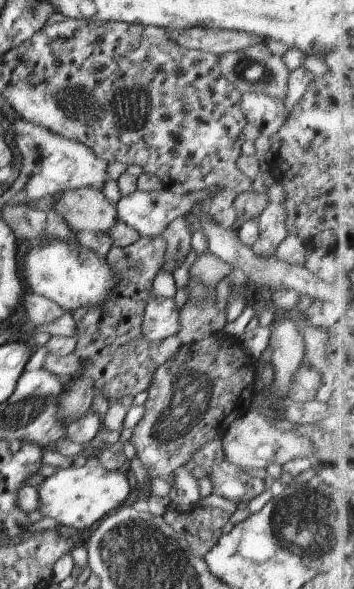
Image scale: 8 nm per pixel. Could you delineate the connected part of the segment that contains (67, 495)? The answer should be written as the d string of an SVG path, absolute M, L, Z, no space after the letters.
M97 461L86 462L81 467L69 466L45 477L37 488L38 511L42 516L54 518L58 524L71 526L75 530L91 529L101 518L122 505L129 496L126 469L107 470Z

